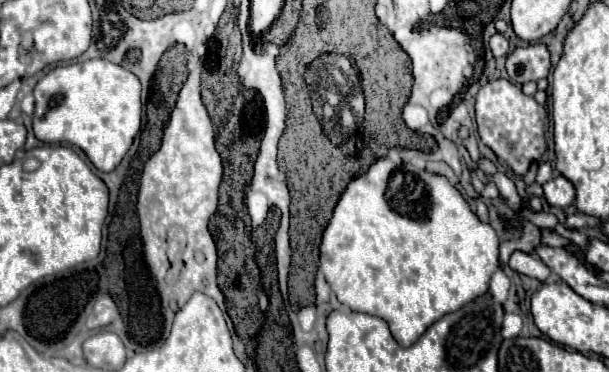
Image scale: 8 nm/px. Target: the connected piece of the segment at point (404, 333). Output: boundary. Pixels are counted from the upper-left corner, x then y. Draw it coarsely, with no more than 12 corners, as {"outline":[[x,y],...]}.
{"outline":[[378,158],[320,244],[340,304],[412,346],[486,294],[498,236]]}

